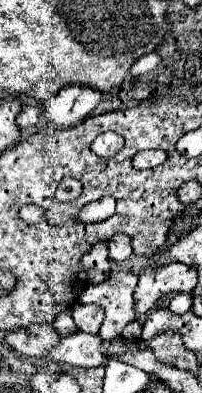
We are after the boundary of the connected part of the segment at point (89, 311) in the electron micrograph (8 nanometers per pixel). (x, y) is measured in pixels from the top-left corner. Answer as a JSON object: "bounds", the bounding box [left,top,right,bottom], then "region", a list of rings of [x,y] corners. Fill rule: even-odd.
{"bounds":[71,302,103,334],"region":[[[77,302],[71,308],[71,314],[73,314],[73,320],[79,330],[93,332],[93,334],[99,332],[99,326],[103,322],[103,308],[101,306],[91,306],[91,304],[85,306],[85,304]]]}

